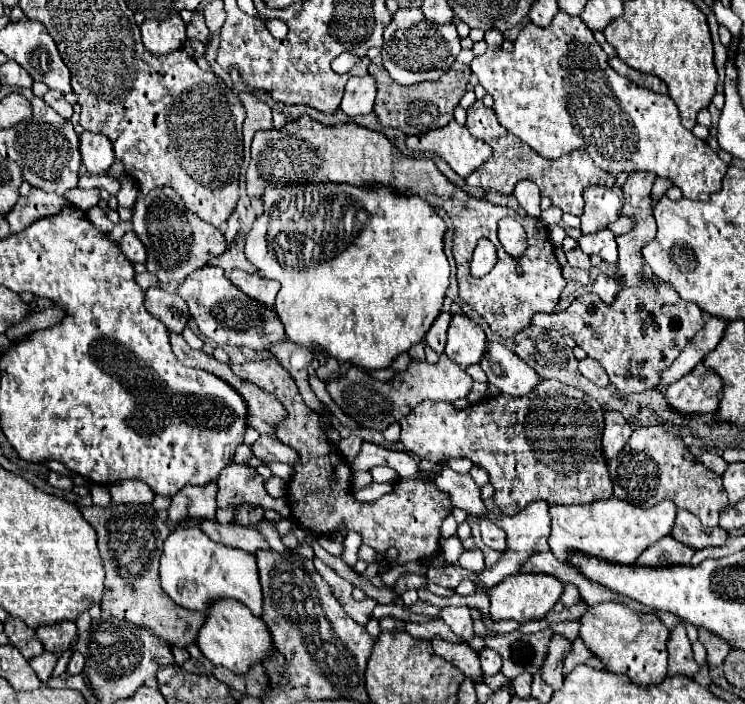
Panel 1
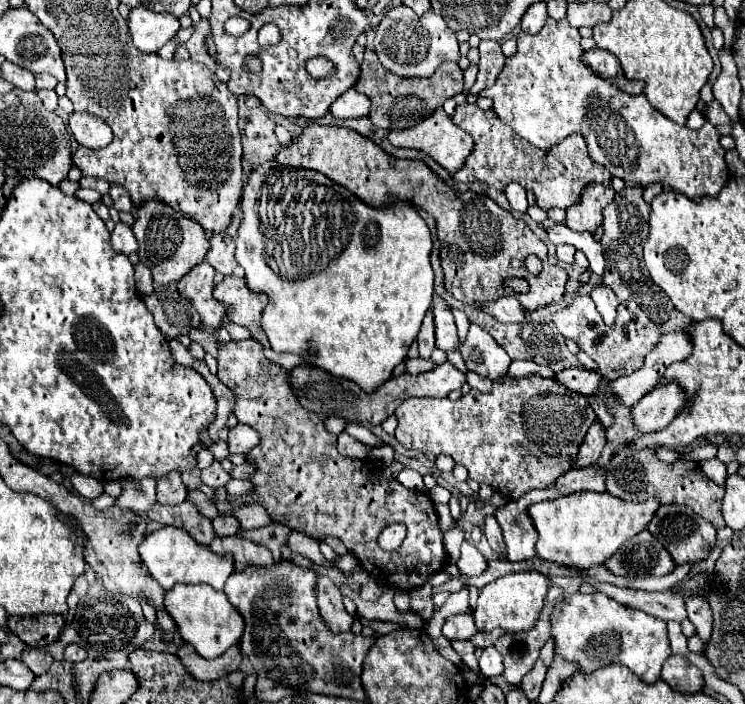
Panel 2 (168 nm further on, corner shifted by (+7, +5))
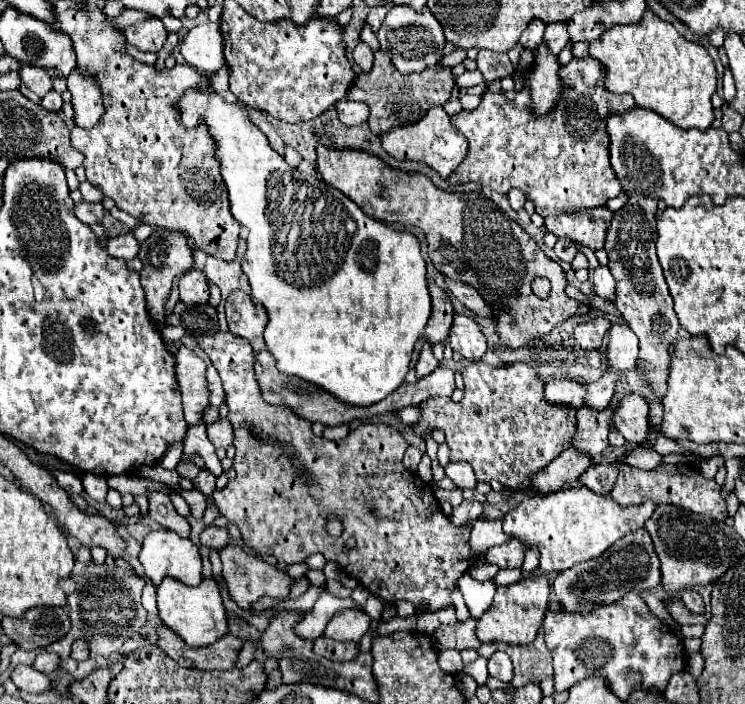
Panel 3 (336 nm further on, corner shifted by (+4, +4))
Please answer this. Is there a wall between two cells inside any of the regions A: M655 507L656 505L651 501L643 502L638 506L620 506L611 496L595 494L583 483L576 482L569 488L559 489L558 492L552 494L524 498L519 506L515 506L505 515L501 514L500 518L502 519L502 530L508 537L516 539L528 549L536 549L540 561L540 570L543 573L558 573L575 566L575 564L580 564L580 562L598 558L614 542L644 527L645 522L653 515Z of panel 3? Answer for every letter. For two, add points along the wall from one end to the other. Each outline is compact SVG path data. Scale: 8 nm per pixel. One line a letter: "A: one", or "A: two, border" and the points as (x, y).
A: one

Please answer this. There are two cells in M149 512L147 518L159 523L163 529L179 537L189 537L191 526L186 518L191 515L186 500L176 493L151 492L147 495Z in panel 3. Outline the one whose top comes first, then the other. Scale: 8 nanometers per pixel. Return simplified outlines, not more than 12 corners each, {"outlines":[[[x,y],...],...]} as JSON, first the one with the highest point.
{"outlines":[[[151,492],[147,518],[179,537],[191,526],[175,511],[170,495]],[[170,493],[170,499],[180,516],[191,515],[189,505],[180,494]]]}

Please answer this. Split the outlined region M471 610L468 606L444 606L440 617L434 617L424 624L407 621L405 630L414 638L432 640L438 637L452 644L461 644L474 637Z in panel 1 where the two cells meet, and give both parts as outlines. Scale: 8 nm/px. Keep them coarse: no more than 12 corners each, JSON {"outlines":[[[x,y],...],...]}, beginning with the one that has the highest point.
{"outlines":[[[444,606],[440,617],[456,637],[474,637],[468,606]],[[441,617],[424,624],[407,621],[405,630],[414,638],[438,637],[452,644],[464,641]]]}

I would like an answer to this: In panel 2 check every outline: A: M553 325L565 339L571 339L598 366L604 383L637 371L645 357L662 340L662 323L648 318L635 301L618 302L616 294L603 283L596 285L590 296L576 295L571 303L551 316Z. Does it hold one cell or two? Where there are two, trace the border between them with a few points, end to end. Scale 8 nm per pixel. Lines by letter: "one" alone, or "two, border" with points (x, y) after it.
A: two, border (588, 296), (607, 323), (615, 318), (616, 307), (619, 302)

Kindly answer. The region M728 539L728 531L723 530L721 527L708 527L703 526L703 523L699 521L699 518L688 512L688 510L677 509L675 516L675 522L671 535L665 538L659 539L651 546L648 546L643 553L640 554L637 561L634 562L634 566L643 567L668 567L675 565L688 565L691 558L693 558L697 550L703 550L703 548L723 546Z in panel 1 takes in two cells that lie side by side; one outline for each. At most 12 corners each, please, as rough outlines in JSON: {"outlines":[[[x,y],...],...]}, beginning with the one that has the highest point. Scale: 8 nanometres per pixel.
{"outlines":[[[677,509],[671,535],[692,550],[723,546],[728,531]],[[672,536],[640,554],[634,566],[688,565],[695,550]]]}

